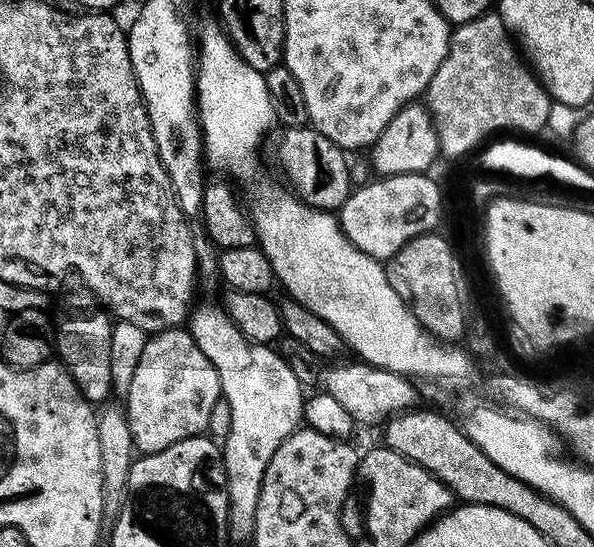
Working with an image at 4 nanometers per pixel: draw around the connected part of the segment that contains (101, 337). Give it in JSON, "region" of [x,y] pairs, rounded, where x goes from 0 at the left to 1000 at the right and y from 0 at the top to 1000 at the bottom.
{"region":[[[140,539],[111,543],[101,572],[94,581],[91,578],[91,636],[98,645],[99,664],[113,673],[114,682],[121,686],[121,697],[145,726],[150,740],[168,742],[192,717],[185,680],[187,611],[192,585],[153,539]]]}

